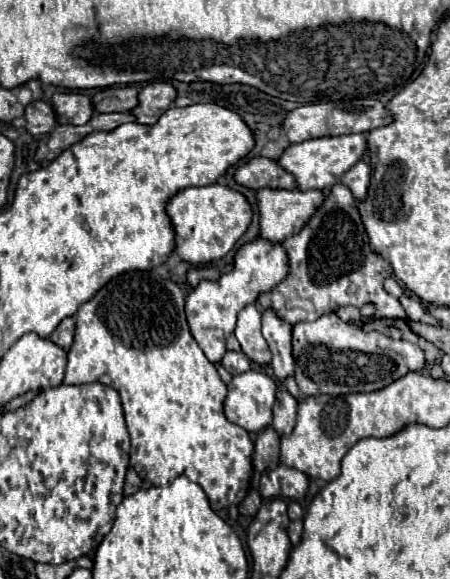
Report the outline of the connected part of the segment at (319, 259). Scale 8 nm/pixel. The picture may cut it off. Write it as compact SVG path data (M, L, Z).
M333 185L305 227L297 235L287 237L283 247L289 259L289 273L271 291L261 293L259 303L275 309L285 321L293 325L299 321L315 321L321 313L335 311L337 307L363 307L365 303L375 305L373 317L407 317L401 303L383 289L383 281L393 273L393 269L381 255L371 251L355 197L345 185Z

